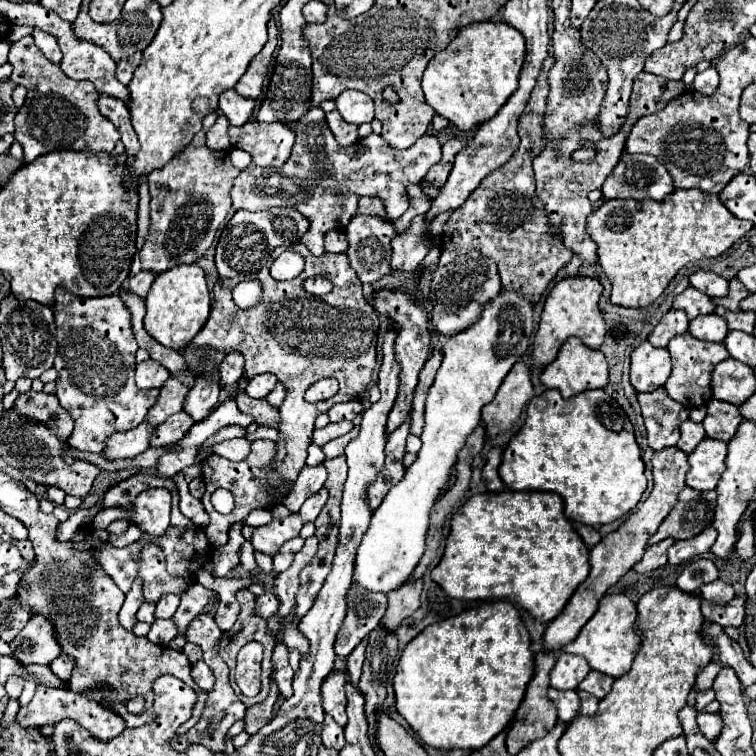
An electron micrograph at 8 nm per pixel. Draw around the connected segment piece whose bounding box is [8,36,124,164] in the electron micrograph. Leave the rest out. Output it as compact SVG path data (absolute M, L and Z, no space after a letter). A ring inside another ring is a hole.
M24 36L16 44L12 44L10 58L12 64L12 82L26 86L26 102L16 114L16 132L14 138L24 148L24 160L30 164L42 154L54 150L104 150L110 154L124 152L124 144L120 134L112 122L108 122L98 112L98 92L92 82L76 82L70 80L58 64L52 64L34 44L32 36ZM78 130L82 136L78 138Z

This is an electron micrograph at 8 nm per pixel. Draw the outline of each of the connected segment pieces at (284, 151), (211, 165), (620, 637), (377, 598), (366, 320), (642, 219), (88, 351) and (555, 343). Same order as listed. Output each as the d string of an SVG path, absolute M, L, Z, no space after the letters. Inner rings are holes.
M250 120L244 126L230 126L230 138L232 146L246 150L254 164L278 168L288 160L296 136L282 122L262 124Z
M212 112L204 118L202 130L186 146L184 152L174 156L164 168L148 176L150 186L150 228L146 242L140 250L142 270L160 274L178 264L192 264L210 248L220 222L228 216L230 188L240 170L230 162L230 152L218 152L206 146L206 130L216 122L218 114Z
M624 594L604 596L598 606L598 612L586 622L586 626L580 630L578 638L572 640L570 644L566 644L562 650L568 654L584 656L588 660L588 664L592 666L592 670L620 678L624 672L630 670L634 654L638 652L638 646L640 646L642 636L634 626L636 618L638 618L636 604L628 596L624 596Z
M352 582L346 594L346 606L346 618L336 638L336 654L340 658L346 658L380 624L386 598L378 592L362 590Z
M296 242L296 244L290 244L288 246L290 250L294 252L300 252L306 260L306 266L302 270L300 276L296 276L294 280L288 280L288 282L278 282L274 280L268 270L270 270L270 264L284 251L284 246L279 246L274 250L274 254L268 259L268 262L258 270L254 272L252 276L244 276L244 280L258 280L262 282L262 296L260 296L260 302L252 308L238 308L232 300L232 290L236 284L242 282L242 277L236 276L236 278L220 278L216 284L214 284L214 300L212 300L212 314L206 322L206 326L198 332L198 336L190 342L190 346L194 348L212 348L216 352L240 352L244 356L244 374L249 379L256 375L272 372L284 386L286 386L286 398L279 407L280 422L278 422L278 432L280 432L280 440L276 442L276 456L274 460L270 462L270 466L282 476L284 482L292 484L300 470L304 468L306 464L306 456L308 456L308 446L312 444L312 424L314 424L314 418L322 412L328 412L336 402L350 402L350 400L360 400L372 380L372 370L376 366L376 330L378 330L378 316L374 312L374 308L364 300L362 296L362 284L358 282L358 276L356 272L350 268L348 264L348 256L346 254L322 254L322 256L314 256L304 244ZM310 276L324 276L328 278L334 288L328 296L312 296L308 294L304 288L302 288L302 282L304 278L310 278ZM328 376L334 376L338 378L338 384L340 384L340 390L336 396L332 396L330 400L324 400L324 402L316 402L316 404L308 404L304 400L304 392L308 390L308 386L312 382L318 382L320 378L328 378Z
M674 190L670 204L656 200L606 200L596 212L588 216L586 232L598 246L598 264L604 268L612 282L610 302L626 308L650 306L678 274L682 266L700 258L716 258L724 254L738 238L752 228L752 222L744 222L720 202L718 196L700 190Z
M56 290L54 320L56 320L56 340L58 340L58 354L54 360L54 368L58 370L56 396L62 408L66 408L74 420L74 432L68 438L68 444L80 452L102 452L106 448L108 436L132 430L146 418L160 390L140 390L134 382L134 368L136 368L134 354L138 350L138 344L132 334L130 312L118 296L80 298L70 294L68 290Z
M588 276L564 278L550 290L544 310L542 310L538 332L534 336L534 354L532 354L534 364L538 364L538 366L550 364L556 358L560 346L564 344L564 340L568 336L582 338L582 342L588 348L602 346L604 336L606 336L606 324L604 324L602 312L598 308L600 294L602 294L602 284L596 278L588 278Z

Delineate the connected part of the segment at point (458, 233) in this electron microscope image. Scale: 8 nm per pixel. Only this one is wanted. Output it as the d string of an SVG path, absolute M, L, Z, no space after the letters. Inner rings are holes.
M552 56L544 60L536 86L530 94L530 100L524 112L520 114L518 120L520 148L504 166L500 166L500 170L494 170L492 174L488 174L488 178L484 178L484 182L480 182L480 186L470 194L468 202L464 202L464 206L460 206L460 210L456 210L456 214L450 216L442 232L444 262L446 262L446 252L458 256L470 252L472 248L480 250L484 256L496 262L502 286L522 290L532 300L532 304L540 300L542 292L552 282L556 272L562 266L566 266L574 256L574 252L562 244L560 236L554 234L544 214L544 206L536 194L534 172L532 172L532 158L540 152L540 146L544 144L542 118L546 110L548 70L552 68L552 62L554 62Z

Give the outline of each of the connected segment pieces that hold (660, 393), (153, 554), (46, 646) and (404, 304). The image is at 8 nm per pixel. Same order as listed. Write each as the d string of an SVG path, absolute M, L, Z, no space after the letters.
M664 388L648 394L638 394L642 416L648 430L648 446L652 450L662 450L676 446L680 438L680 424L688 420L688 408L672 402Z
M146 546L140 560L140 578L144 578L144 598L148 602L158 602L164 594L184 594L188 588L188 578L172 576L166 572L164 554L158 546Z
M36 614L28 620L10 648L22 664L50 664L62 654L62 646L56 640L56 628L42 614Z
M380 290L374 294L374 308L384 314L386 318L390 318L396 326L398 326L398 338L396 338L396 358L398 364L402 368L400 372L400 392L398 398L394 402L394 408L388 416L388 424L386 424L386 436L392 434L408 416L412 410L412 398L414 398L414 388L418 384L418 374L424 366L424 362L428 360L432 348L430 348L430 332L428 332L428 320L426 320L426 312L422 306L414 304L414 296L412 294L404 294L404 292L390 292L390 290Z

